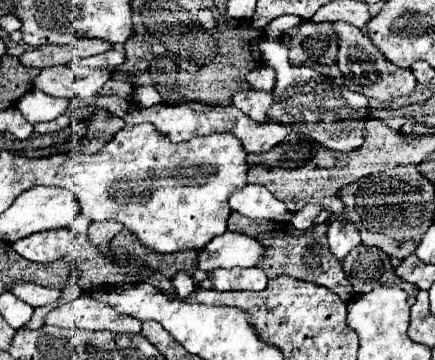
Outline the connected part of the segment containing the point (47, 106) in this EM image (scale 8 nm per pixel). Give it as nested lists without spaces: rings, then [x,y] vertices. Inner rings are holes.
[[[30,90],[26,96],[22,96],[22,104],[16,104],[18,110],[22,110],[22,116],[30,122],[30,124],[38,124],[38,122],[48,122],[58,118],[60,114],[66,112],[66,108],[70,106],[70,102],[66,98],[54,98],[44,94],[42,90]]]

